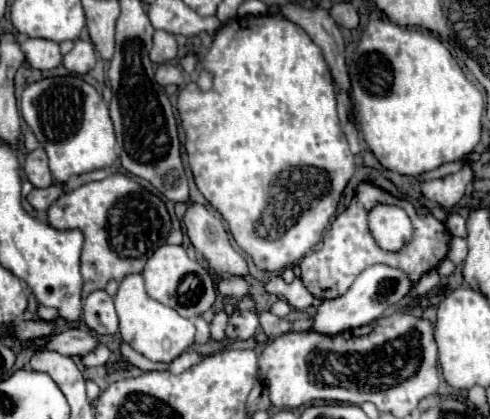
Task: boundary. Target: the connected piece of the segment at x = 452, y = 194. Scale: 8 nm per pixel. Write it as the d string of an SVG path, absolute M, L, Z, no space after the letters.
M464 166L462 170L458 170L454 174L448 174L444 178L422 182L420 192L422 192L424 198L440 204L444 210L450 210L460 202L460 198L466 192L466 184L470 184L472 178L474 178L472 168Z

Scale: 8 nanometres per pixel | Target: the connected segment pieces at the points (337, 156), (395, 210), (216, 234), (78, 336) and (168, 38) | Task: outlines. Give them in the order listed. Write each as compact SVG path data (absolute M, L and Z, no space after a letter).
M260 14L260 16L236 16L228 20L212 40L210 50L206 56L200 60L200 66L204 72L210 72L214 78L214 84L208 92L198 90L198 86L192 82L188 84L180 94L178 94L178 114L182 120L182 128L186 132L186 154L188 154L188 164L194 174L198 190L204 194L204 198L222 214L222 218L230 226L230 234L236 240L236 244L252 256L254 264L260 270L270 270L270 272L280 272L288 266L296 266L304 254L318 244L322 238L324 228L332 220L338 200L352 178L354 172L354 154L348 148L348 140L342 132L340 120L338 120L338 110L336 110L336 92L334 92L334 80L328 70L328 64L324 60L324 54L320 46L312 42L312 38L294 22L284 18L282 14Z
M376 206L370 212L370 230L384 250L396 252L412 238L408 214L398 206Z
M188 204L186 216L186 234L194 244L196 252L200 252L210 268L218 276L246 276L248 266L240 252L230 246L228 234L222 222L210 214L202 204Z
M70 328L58 336L52 338L52 342L48 342L46 348L56 348L56 352L72 356L72 358L82 358L86 354L90 354L96 346L100 344L100 338L88 330L80 330L80 328Z
M156 30L154 46L150 50L150 60L156 64L164 64L164 62L170 62L172 58L176 58L176 52L178 52L178 44L176 44L174 34Z

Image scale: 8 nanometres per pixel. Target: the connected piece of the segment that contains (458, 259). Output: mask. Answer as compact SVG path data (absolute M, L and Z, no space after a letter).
M452 236L452 240L450 240L450 248L448 248L448 254L446 254L446 256L448 256L454 264L462 264L464 258L466 258L466 254L468 254L466 240L464 240L464 238L456 238L456 236Z

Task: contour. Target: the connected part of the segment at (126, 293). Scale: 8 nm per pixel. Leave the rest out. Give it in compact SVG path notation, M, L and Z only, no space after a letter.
M128 274L120 282L120 288L114 296L116 312L120 318L120 334L122 340L128 342L136 352L144 354L152 362L172 362L176 356L186 352L194 344L194 324L192 320L180 316L174 308L164 306L152 300L144 290L142 274Z

